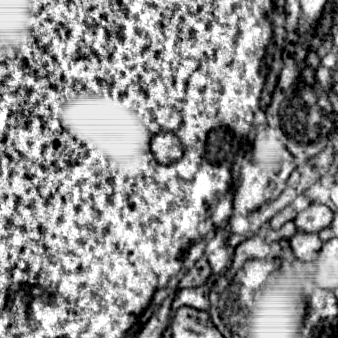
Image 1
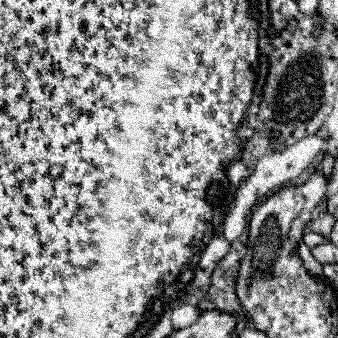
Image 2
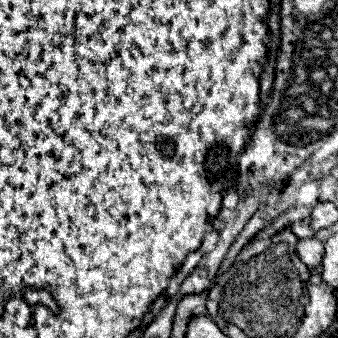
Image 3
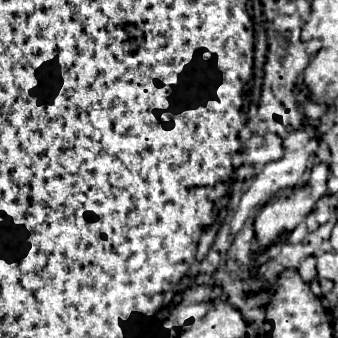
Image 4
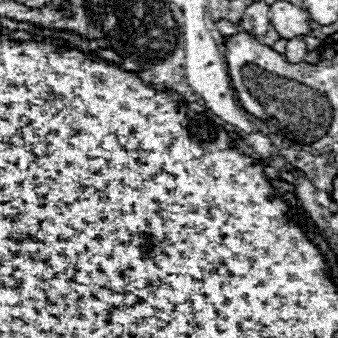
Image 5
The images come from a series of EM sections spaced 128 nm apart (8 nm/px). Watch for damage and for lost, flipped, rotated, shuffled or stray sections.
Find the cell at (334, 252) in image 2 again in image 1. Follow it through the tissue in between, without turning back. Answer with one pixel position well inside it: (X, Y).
(307, 246)

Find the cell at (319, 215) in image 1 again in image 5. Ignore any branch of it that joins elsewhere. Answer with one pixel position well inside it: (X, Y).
(256, 18)

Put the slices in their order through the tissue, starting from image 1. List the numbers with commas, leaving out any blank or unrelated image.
1, 3, 5, 2, 4

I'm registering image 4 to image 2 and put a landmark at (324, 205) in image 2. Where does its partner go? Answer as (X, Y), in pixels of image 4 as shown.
(323, 212)

